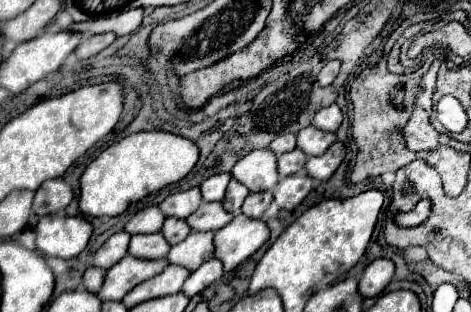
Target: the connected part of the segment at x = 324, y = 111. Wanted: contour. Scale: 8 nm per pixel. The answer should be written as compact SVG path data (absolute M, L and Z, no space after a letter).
M332 103L330 107L322 107L314 117L314 125L322 131L336 131L340 123L342 123L342 111L336 103Z

